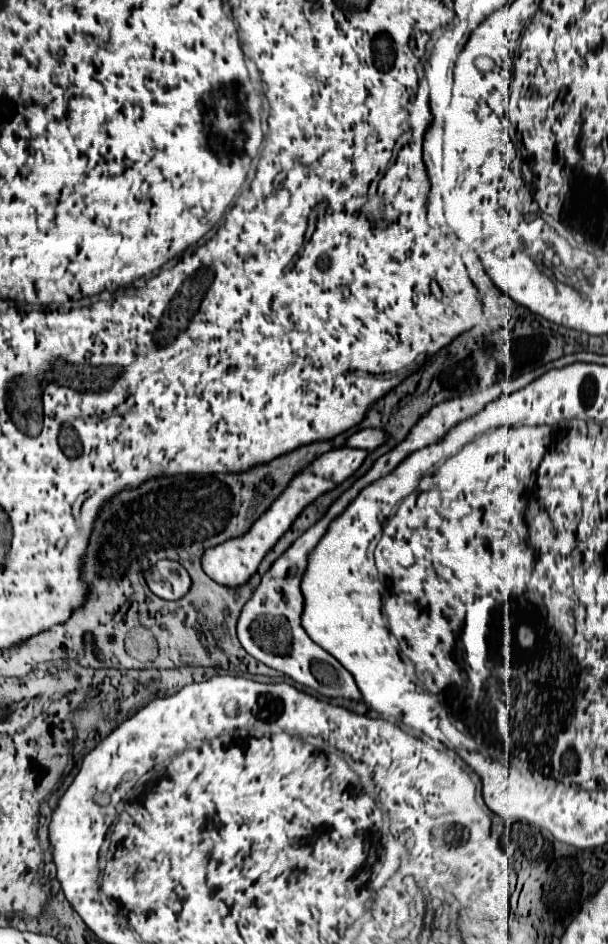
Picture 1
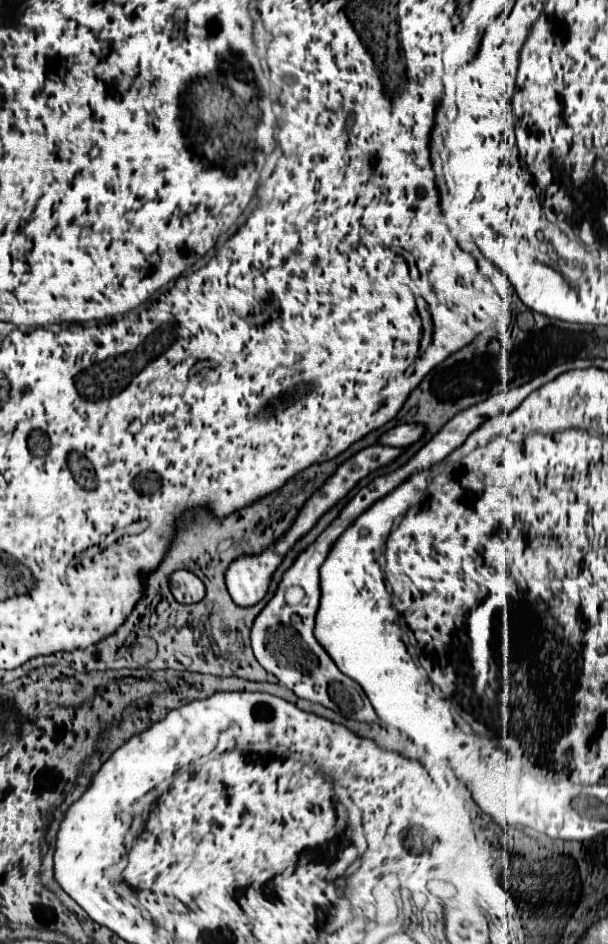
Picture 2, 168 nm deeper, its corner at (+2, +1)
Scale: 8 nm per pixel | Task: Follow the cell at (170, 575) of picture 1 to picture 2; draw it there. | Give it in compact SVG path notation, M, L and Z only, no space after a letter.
M175 571L171 575L171 591L179 603L197 603L205 597L203 581L191 571Z

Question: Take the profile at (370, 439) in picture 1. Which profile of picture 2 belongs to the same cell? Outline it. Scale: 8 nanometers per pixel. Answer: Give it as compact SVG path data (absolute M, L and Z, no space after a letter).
M405 423L405 425L389 429L379 441L381 441L381 445L409 447L409 445L417 443L423 435L425 435L425 427L421 423Z

